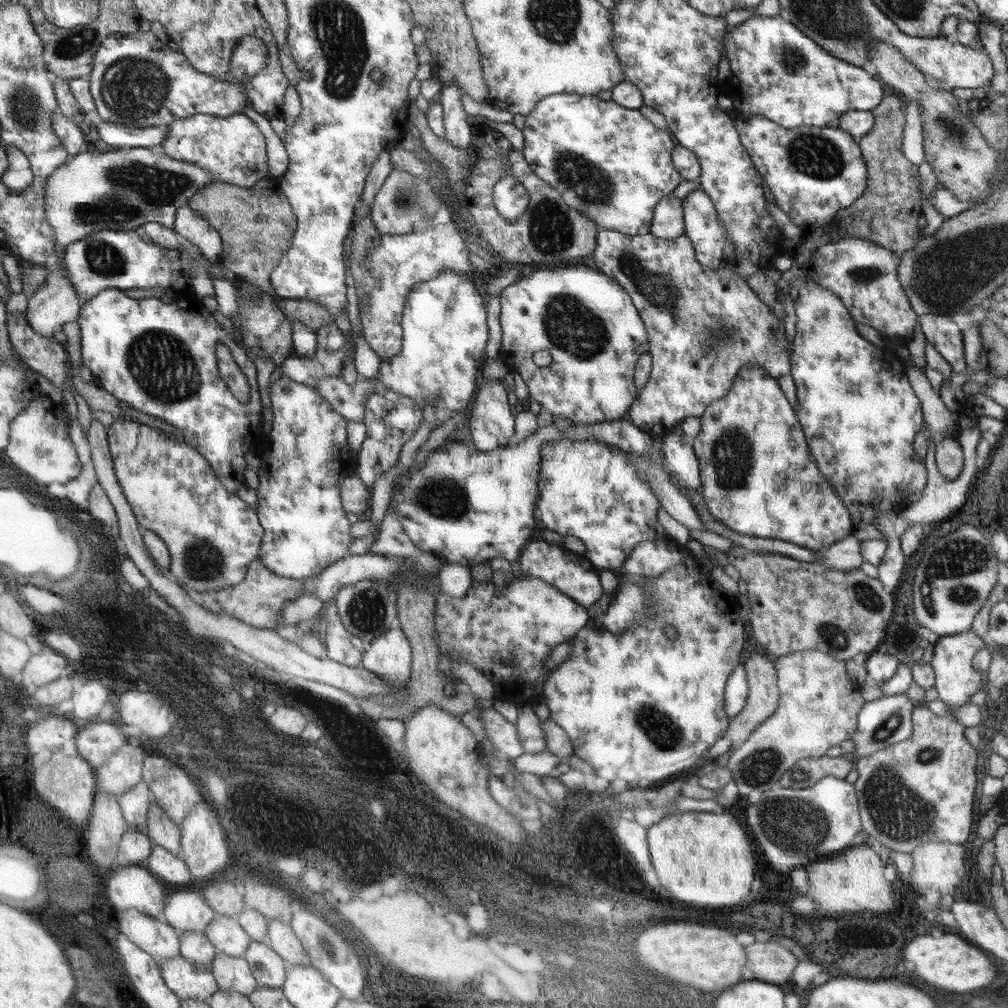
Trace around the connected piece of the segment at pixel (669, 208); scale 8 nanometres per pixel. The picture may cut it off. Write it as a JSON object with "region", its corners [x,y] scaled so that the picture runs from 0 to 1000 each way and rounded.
{"region":[[[660,194],[650,206],[650,218],[646,221],[649,234],[667,238],[681,230],[679,200],[670,194]]]}

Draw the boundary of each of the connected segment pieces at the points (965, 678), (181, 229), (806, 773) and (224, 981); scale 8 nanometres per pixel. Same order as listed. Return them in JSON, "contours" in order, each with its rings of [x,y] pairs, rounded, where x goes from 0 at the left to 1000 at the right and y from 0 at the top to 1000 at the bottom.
{"contours":[[[[965,625],[956,627],[953,631],[933,632],[927,640],[925,655],[922,657],[928,665],[927,684],[931,686],[932,693],[945,701],[962,697],[962,691],[973,683],[977,683],[977,670],[964,663],[966,650],[977,642],[977,636],[967,630]]],[[[187,203],[178,207],[174,214],[172,228],[179,235],[191,240],[205,258],[218,260],[217,256],[221,249],[219,232],[196,210],[190,209]]],[[[842,750],[833,751],[802,751],[793,754],[784,761],[773,774],[772,779],[776,782],[789,783],[792,779],[808,780],[818,770],[828,770],[838,774],[839,768],[847,762]]],[[[216,944],[209,957],[209,964],[217,977],[217,982],[240,984],[242,988],[248,988],[257,975],[250,968],[250,962],[246,953],[240,948],[230,950]]]]}

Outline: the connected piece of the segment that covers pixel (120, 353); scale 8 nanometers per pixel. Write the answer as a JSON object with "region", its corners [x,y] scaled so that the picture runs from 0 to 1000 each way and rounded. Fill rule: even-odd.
{"region":[[[106,287],[93,296],[84,298],[76,320],[80,325],[81,359],[92,371],[95,382],[102,384],[111,393],[135,407],[160,415],[171,421],[185,440],[195,444],[205,453],[220,479],[231,489],[242,482],[242,450],[250,444],[252,433],[260,429],[260,397],[255,380],[255,365],[252,357],[233,337],[218,324],[211,313],[204,313],[192,305],[191,297],[185,295],[168,302],[158,296],[130,296],[119,287]],[[216,342],[228,345],[234,361],[244,372],[248,381],[248,395],[243,400],[226,385],[217,370]]]}

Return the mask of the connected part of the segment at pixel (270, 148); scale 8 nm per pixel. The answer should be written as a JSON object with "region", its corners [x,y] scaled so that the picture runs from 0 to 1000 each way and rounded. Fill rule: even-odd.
{"region":[[[244,107],[242,113],[255,123],[263,137],[268,173],[270,173],[272,177],[279,177],[286,169],[288,163],[285,147],[281,139],[272,132],[269,121],[258,112],[254,111],[252,107]]]}

